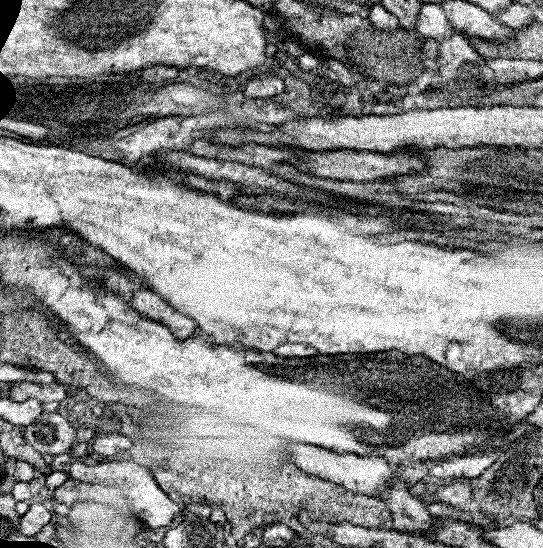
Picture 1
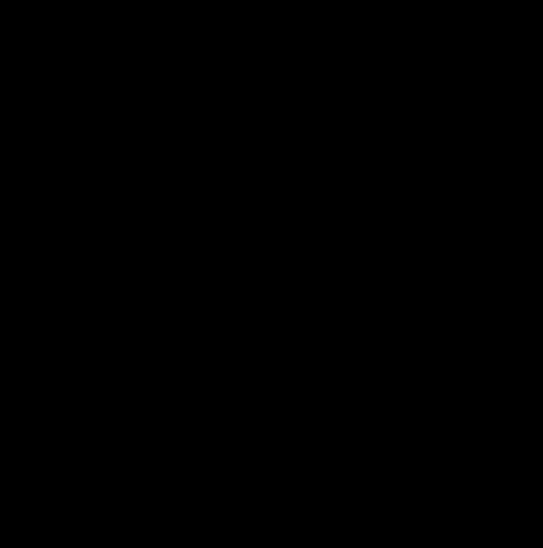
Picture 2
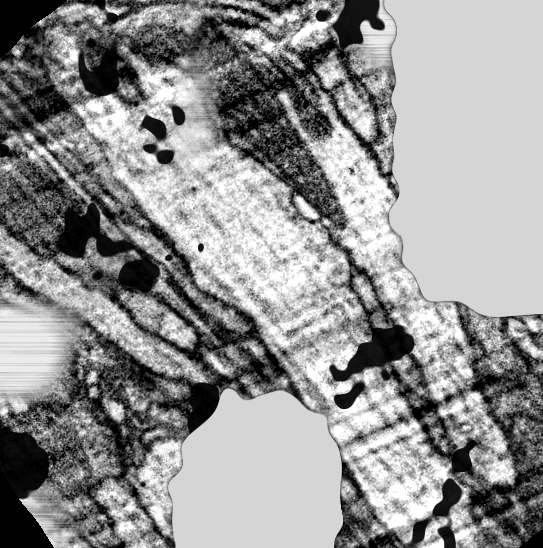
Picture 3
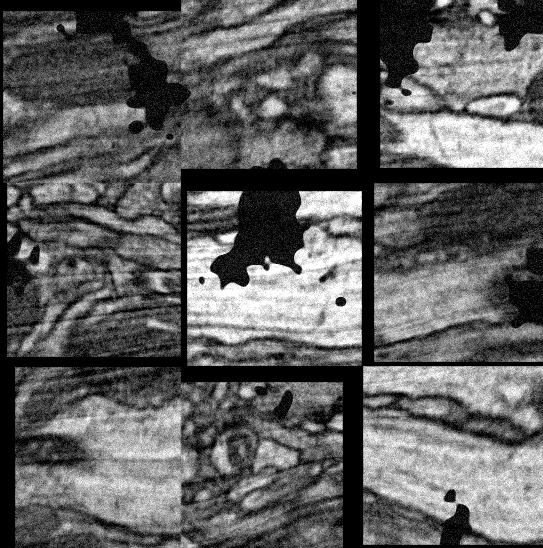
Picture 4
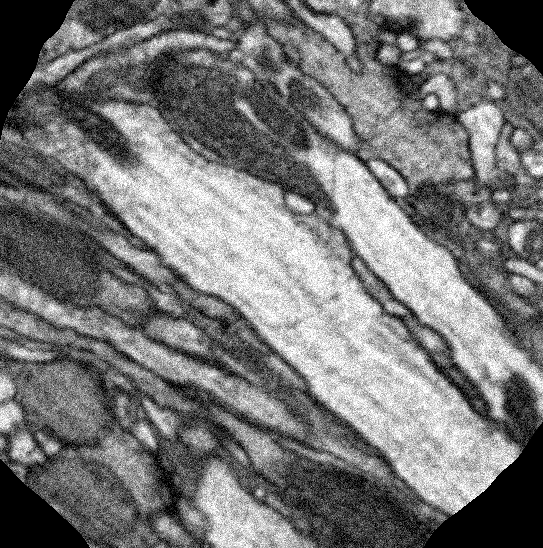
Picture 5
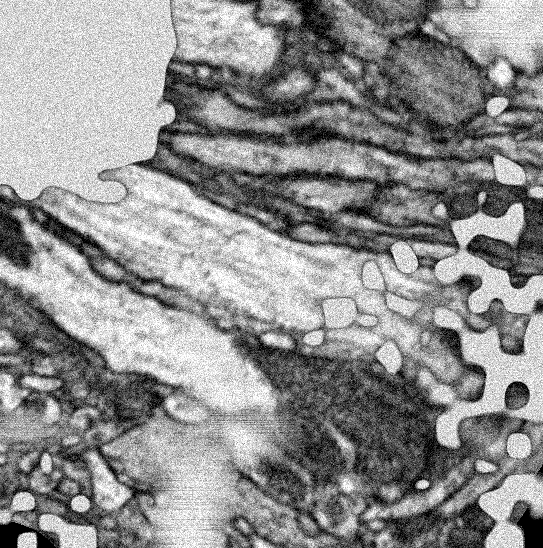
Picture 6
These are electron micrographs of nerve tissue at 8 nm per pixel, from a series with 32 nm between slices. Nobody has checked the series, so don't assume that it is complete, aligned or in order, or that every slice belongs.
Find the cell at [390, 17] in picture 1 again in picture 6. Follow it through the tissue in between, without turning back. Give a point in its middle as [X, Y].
[427, 28]

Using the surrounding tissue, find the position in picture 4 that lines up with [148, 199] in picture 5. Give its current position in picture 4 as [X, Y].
[126, 489]

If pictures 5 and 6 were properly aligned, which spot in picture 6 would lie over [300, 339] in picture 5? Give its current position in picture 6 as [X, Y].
[216, 228]

